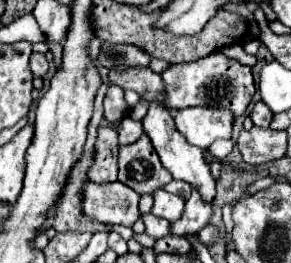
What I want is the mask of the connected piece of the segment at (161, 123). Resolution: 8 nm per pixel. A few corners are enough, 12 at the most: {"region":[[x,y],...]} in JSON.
{"region":[[150,102],[142,124],[172,178],[214,200],[204,150],[174,128],[172,110]]}

